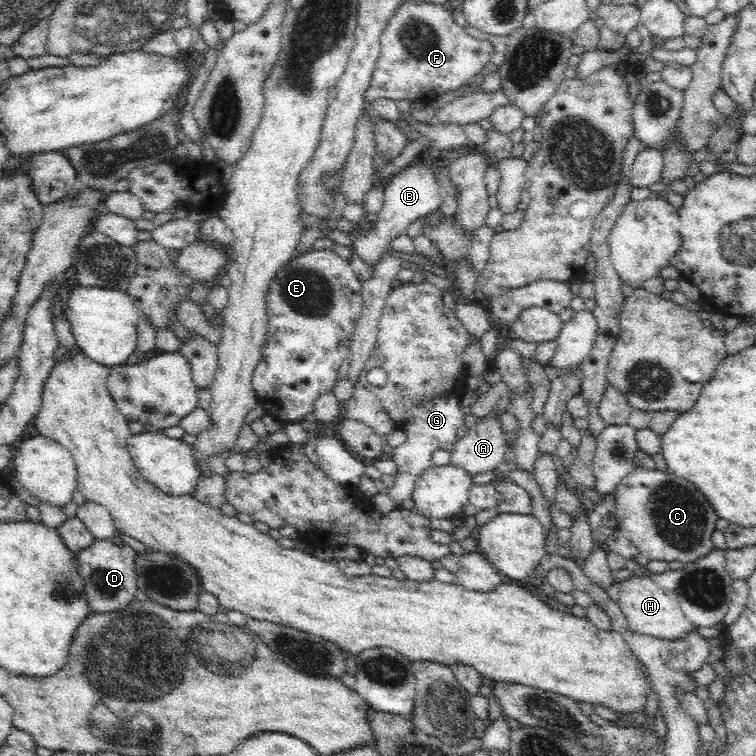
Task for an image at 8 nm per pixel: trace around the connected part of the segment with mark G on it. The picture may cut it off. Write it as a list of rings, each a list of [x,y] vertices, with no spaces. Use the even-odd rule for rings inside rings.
[[[428,280],[417,285],[402,284],[388,292],[388,298],[382,306],[378,320],[376,342],[362,370],[363,374],[358,378],[358,387],[374,393],[388,412],[389,418],[396,423],[396,429],[406,434],[406,442],[391,450],[394,454],[392,461],[398,467],[398,476],[389,494],[398,503],[398,507],[403,500],[412,497],[419,473],[433,466],[432,454],[437,450],[449,449],[450,444],[457,440],[457,430],[464,425],[465,416],[460,412],[460,398],[463,397],[462,392],[466,392],[464,390],[466,372],[462,368],[462,352],[470,342],[468,338],[470,338],[469,332],[455,313],[444,306],[442,291]],[[372,368],[382,368],[386,371],[387,381],[383,386],[374,386],[366,379],[365,373]]]

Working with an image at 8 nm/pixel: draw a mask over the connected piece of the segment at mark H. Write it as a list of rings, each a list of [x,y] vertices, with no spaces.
[[[634,575],[618,583],[619,598],[616,603],[626,617],[629,627],[645,637],[654,637],[662,640],[680,640],[690,634],[696,627],[683,613],[676,594],[665,591],[656,581],[649,577]]]

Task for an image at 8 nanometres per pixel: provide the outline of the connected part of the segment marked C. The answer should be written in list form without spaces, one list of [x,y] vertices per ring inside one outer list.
[[[634,469],[615,489],[617,528],[648,561],[701,562],[713,550],[710,536],[718,516],[706,498],[684,478],[661,470]]]

